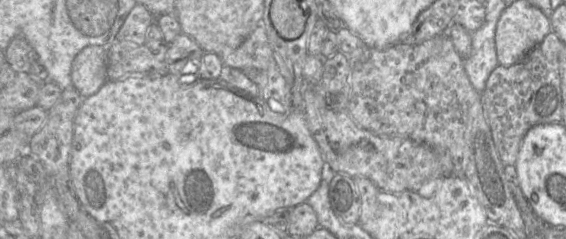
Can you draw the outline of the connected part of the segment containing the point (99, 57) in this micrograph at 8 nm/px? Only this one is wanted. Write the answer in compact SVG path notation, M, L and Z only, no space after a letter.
M87 46L73 59L71 80L81 96L95 94L107 79L107 47Z

